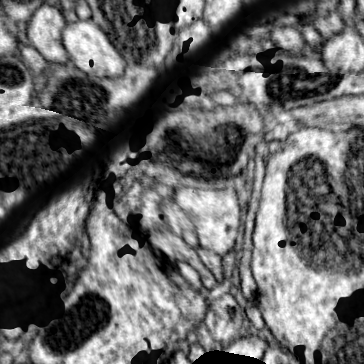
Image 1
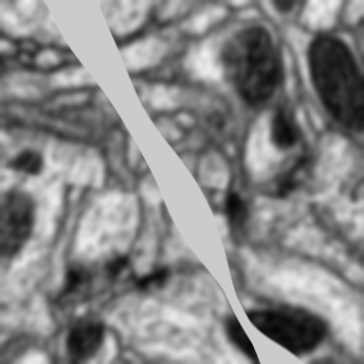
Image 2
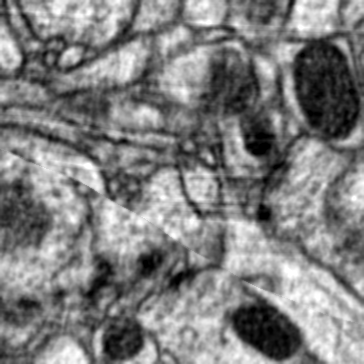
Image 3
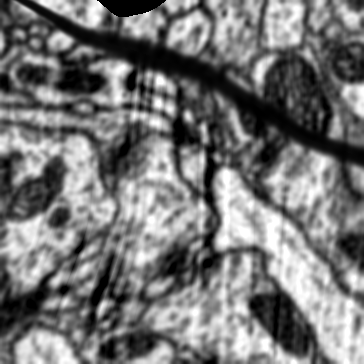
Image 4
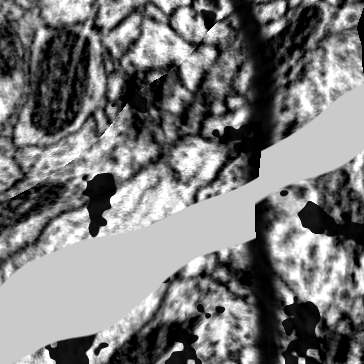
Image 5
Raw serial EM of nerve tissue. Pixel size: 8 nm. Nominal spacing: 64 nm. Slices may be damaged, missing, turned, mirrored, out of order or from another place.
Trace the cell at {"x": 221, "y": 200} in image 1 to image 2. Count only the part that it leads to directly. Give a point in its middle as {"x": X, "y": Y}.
{"x": 106, "y": 226}

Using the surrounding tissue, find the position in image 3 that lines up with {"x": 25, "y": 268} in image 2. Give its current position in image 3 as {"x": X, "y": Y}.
{"x": 53, "y": 260}

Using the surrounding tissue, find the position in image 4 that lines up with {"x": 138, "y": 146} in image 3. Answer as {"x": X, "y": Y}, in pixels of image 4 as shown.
{"x": 138, "y": 108}

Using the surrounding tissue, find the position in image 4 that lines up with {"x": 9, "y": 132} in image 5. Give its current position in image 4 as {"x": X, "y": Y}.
{"x": 354, "y": 133}

